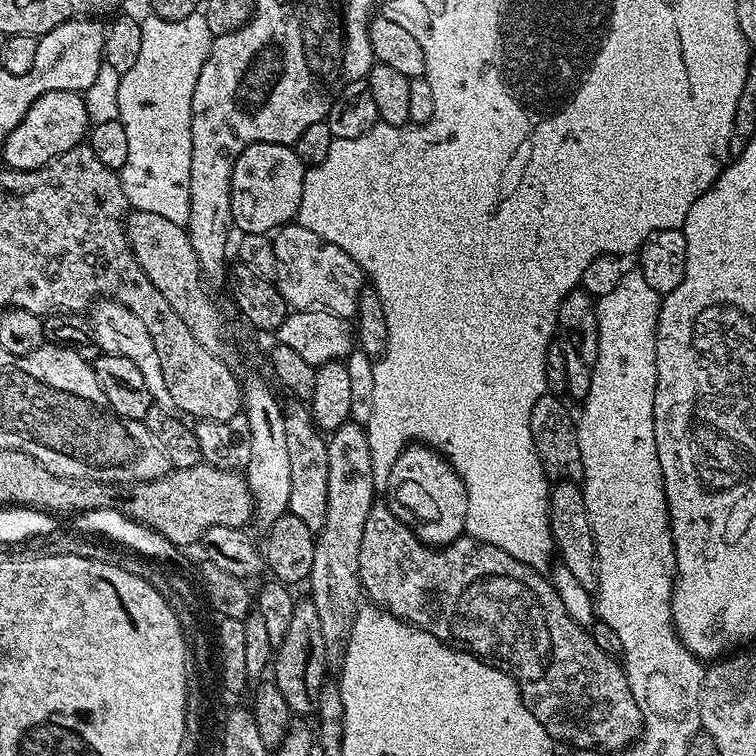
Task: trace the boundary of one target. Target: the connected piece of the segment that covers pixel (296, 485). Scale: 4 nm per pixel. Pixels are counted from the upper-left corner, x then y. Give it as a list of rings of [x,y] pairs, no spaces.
[[[288,398],[282,404],[286,422],[286,450],[290,457],[290,502],[288,512],[302,518],[314,534],[318,534],[326,518],[326,478],[328,477],[328,446],[312,423],[312,409],[305,401]]]

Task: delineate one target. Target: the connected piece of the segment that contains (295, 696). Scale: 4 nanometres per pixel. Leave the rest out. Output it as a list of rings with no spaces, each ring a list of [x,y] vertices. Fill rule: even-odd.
[[[311,598],[296,600],[294,614],[290,614],[290,627],[284,641],[274,648],[274,659],[270,665],[270,676],[276,689],[286,700],[286,706],[297,717],[313,715],[321,692],[325,691],[324,667],[328,664],[330,649],[322,638],[322,625],[318,622],[318,610],[314,610]]]

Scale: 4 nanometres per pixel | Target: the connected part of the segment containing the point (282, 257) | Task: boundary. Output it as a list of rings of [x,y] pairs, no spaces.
[[[298,222],[276,229],[271,237],[278,269],[274,283],[289,309],[328,311],[351,321],[358,310],[358,298],[366,287],[364,271],[334,242],[323,240],[318,232],[306,230]]]

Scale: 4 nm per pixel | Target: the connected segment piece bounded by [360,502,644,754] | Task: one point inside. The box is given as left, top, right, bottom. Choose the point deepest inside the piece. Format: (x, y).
(468, 594)

